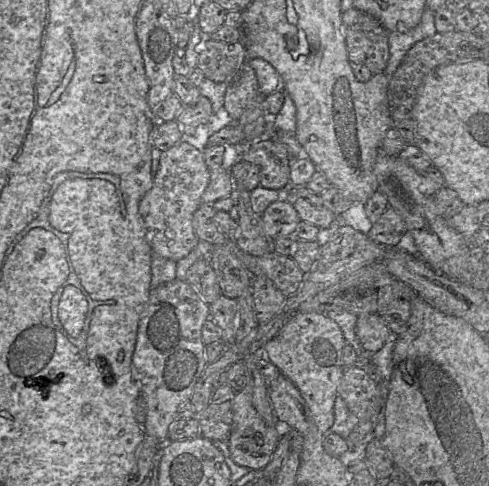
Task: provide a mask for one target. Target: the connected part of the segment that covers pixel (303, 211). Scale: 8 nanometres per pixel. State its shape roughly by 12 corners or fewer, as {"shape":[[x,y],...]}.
{"shape":[[307,187],[287,197],[301,221],[328,229],[337,216]]}

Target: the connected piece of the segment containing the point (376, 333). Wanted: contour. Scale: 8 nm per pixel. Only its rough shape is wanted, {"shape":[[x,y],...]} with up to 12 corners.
{"shape":[[378,315],[358,316],[355,332],[368,355],[393,336]]}

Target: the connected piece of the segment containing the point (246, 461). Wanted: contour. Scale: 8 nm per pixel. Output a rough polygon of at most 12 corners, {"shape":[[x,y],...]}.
{"shape":[[249,391],[232,400],[232,460],[263,470],[284,425],[267,424]]}

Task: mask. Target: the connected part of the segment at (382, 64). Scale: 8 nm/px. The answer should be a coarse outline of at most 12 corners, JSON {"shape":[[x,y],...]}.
{"shape":[[354,7],[342,14],[350,63],[383,73],[389,31]]}

